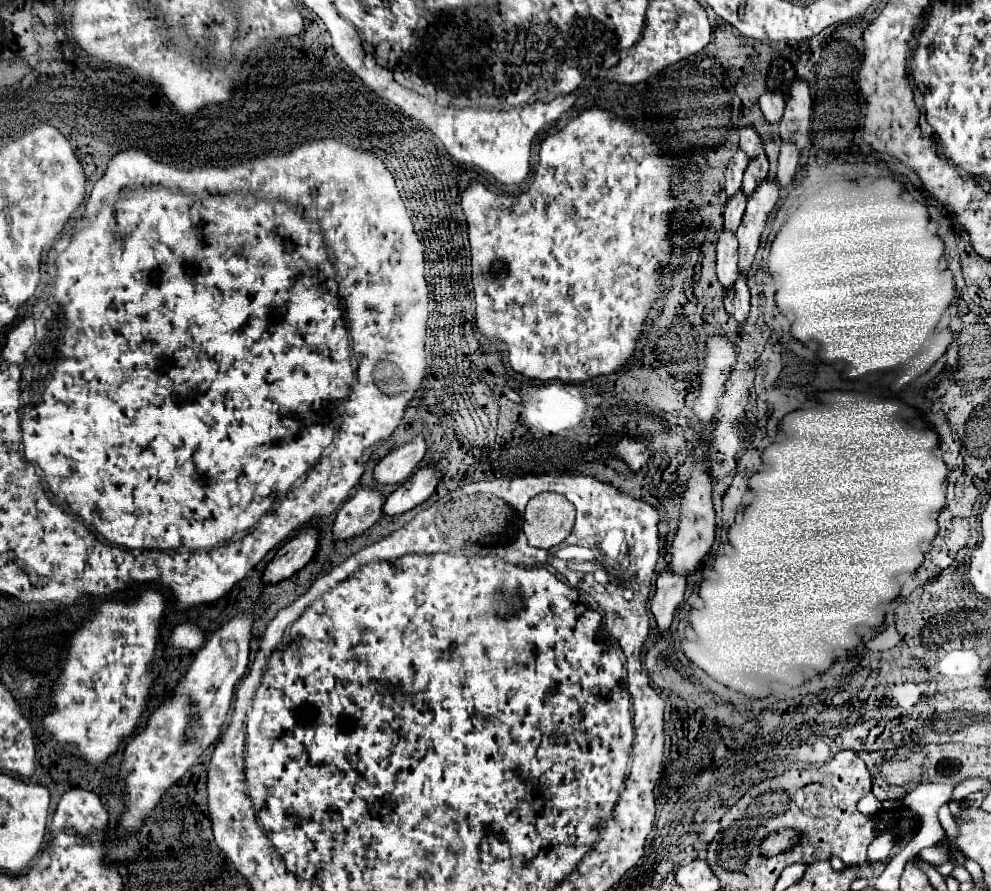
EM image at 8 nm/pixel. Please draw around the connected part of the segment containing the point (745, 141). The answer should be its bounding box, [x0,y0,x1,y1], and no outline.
[739,124,763,158]

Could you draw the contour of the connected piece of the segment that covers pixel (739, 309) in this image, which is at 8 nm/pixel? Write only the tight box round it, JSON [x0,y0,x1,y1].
[725,272,749,324]

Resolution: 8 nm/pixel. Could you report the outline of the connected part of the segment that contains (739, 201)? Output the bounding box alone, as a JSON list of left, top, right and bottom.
[725,190,747,230]

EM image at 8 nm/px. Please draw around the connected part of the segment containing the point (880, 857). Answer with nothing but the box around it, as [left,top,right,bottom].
[867,830,895,861]

